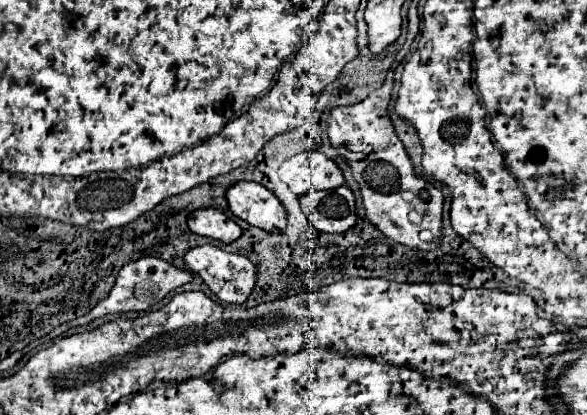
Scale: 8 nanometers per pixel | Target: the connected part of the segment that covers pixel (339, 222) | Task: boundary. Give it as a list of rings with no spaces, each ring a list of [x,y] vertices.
[[[345,185],[301,195],[299,205],[309,217],[311,225],[323,233],[343,233],[351,229],[357,219],[355,197]]]

